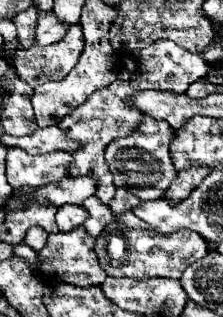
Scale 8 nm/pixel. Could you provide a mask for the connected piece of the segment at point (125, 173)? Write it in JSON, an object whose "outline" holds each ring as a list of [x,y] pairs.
{"outline":[[[146,115],[144,123],[132,135],[112,141],[112,145],[108,145],[106,149],[106,163],[114,175],[114,185],[128,191],[144,189],[144,195],[134,195],[140,197],[142,201],[160,199],[176,177],[176,169],[168,153],[172,137],[174,137],[174,129],[170,125],[164,125],[164,121],[156,121]]]}

